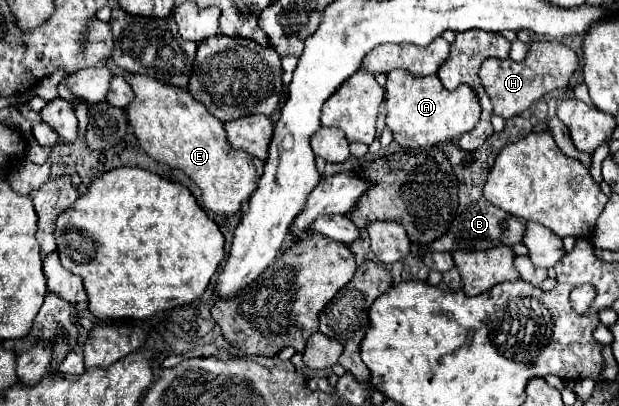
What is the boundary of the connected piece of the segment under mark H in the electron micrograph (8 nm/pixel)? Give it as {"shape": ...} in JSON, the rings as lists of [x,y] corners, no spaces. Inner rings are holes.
{"shape":[[[539,40],[531,44],[529,54],[523,62],[513,62],[511,58],[505,60],[489,58],[487,62],[483,62],[479,70],[479,78],[493,102],[495,114],[499,114],[501,118],[513,118],[525,112],[531,106],[531,102],[543,98],[545,94],[557,88],[565,88],[577,68],[579,68],[579,58],[571,48],[567,48],[561,42]]]}

